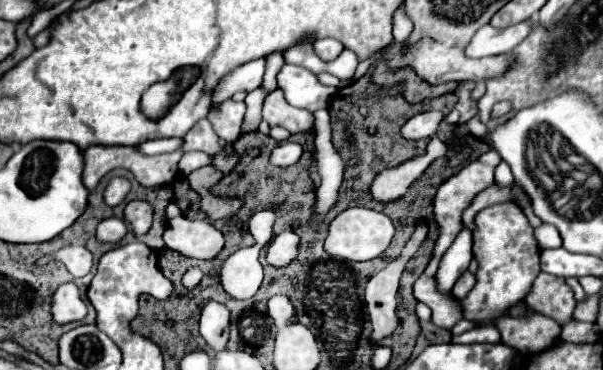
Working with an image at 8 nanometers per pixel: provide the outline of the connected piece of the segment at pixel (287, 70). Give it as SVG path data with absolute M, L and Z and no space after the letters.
M294 64L282 66L282 70L278 72L278 88L284 90L286 100L292 106L306 108L310 112L316 112L318 108L328 108L332 96L336 94L334 88L320 84L310 70Z

